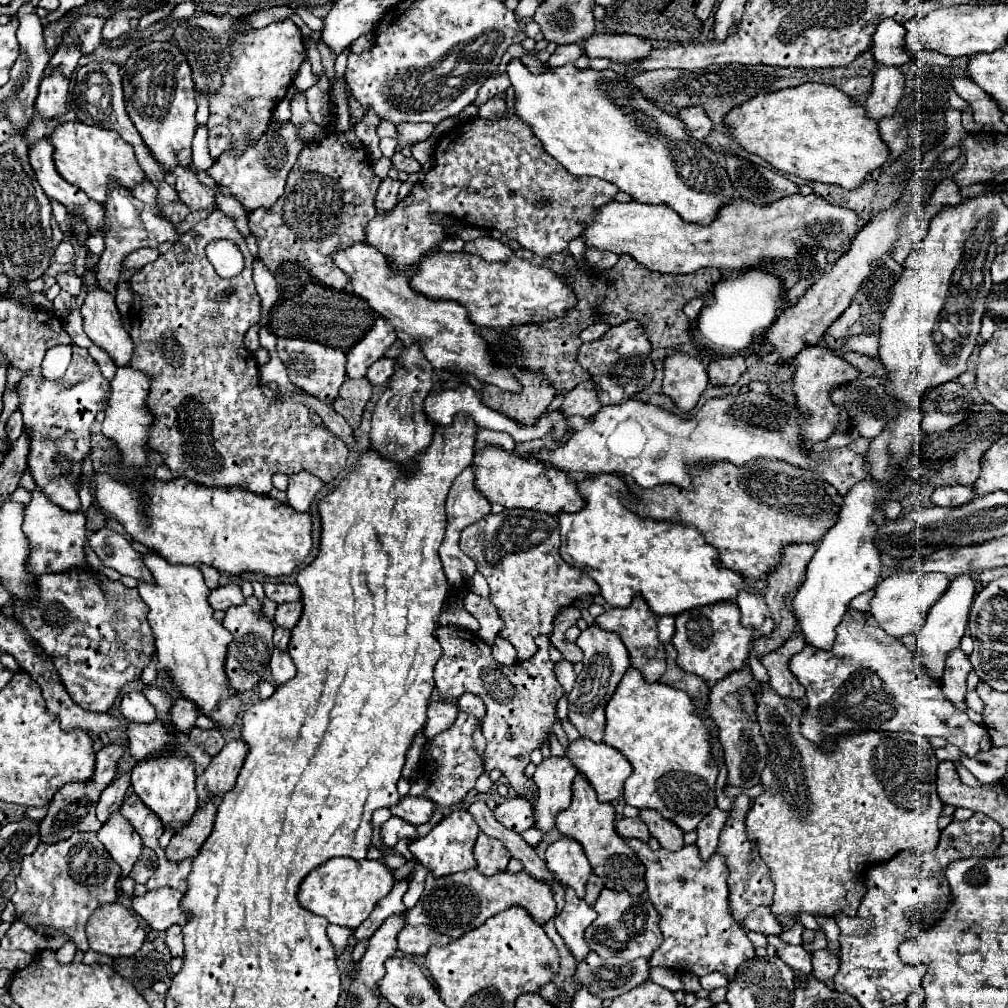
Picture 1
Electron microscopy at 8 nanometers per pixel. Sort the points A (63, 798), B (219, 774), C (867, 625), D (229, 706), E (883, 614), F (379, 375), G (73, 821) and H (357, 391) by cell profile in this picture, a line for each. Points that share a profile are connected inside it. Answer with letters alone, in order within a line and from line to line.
A G
B
C
D
E
F
H

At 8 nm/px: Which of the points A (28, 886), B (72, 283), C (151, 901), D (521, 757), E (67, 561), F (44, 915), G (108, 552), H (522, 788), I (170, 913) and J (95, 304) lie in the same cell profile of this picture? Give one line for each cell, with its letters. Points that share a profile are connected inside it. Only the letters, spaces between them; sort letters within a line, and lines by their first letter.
A F
B
C I
D H
E
G
J

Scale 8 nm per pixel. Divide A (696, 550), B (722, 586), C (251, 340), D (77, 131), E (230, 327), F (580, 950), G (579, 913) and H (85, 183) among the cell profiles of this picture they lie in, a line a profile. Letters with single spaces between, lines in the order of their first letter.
A B
C
D H
E
F G

